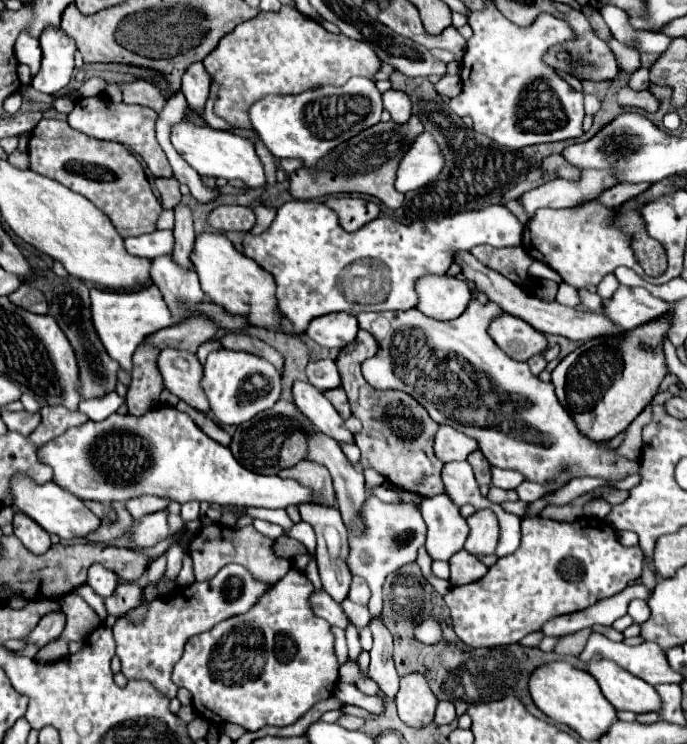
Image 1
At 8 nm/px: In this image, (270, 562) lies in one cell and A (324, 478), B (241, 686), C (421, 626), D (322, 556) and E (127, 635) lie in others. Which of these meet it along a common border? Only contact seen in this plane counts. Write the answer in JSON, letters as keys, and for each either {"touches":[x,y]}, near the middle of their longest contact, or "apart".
{"A":"apart","B":{"touches":[281,577]},"C":"apart","D":"apart","E":{"touches":[241,566]}}

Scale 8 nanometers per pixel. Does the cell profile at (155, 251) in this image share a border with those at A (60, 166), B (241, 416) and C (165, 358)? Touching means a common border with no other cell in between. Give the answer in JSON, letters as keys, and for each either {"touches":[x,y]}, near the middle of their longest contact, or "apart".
{"A":{"touches":[140,234]},"B":"apart","C":"apart"}

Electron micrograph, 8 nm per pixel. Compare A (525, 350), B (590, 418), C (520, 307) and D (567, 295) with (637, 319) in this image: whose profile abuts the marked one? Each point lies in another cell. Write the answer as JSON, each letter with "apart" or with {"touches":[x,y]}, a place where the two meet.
{"A":"apart","B":{"touches":[645,322]},"C":{"touches":[610,320]},"D":"apart"}

